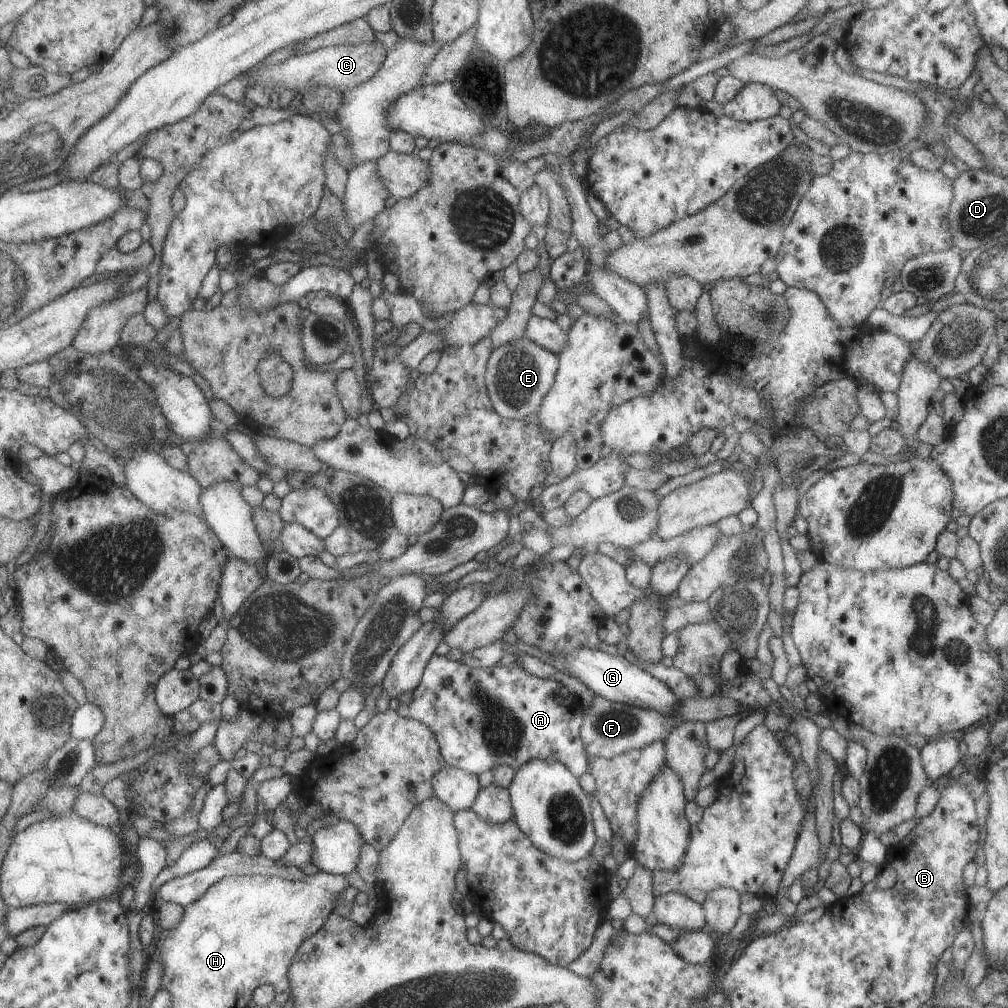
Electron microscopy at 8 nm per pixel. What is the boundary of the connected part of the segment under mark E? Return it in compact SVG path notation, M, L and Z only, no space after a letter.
M523 336L497 345L489 355L484 383L493 410L509 420L531 419L539 410L542 398L551 388L557 370L558 356Z

